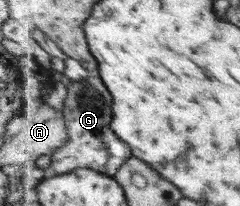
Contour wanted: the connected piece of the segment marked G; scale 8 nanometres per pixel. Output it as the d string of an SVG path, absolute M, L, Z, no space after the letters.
M89 76L78 83L70 81L65 104L63 111L70 139L67 145L52 154L51 166L44 175L51 175L51 172L65 174L75 168L95 168L96 171L107 172L113 176L131 158L131 148L123 140L119 140L119 136L111 130L113 120L111 92L107 90L101 78Z

